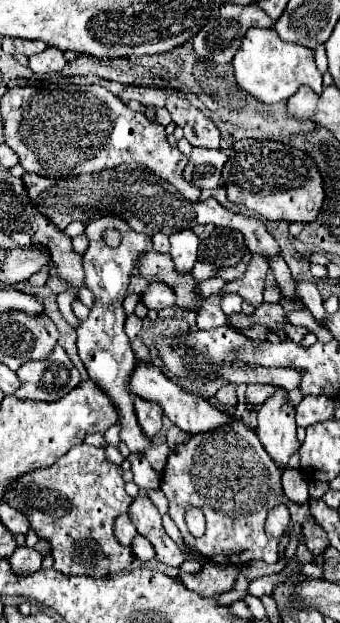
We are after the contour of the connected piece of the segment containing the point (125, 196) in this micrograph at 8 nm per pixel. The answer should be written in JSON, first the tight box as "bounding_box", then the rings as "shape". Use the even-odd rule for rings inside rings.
{"bounding_box":[23,163,295,299],"shape":[[[123,163],[115,169],[99,171],[99,173],[83,173],[79,177],[69,177],[69,179],[45,179],[39,175],[25,175],[23,177],[25,187],[29,189],[29,197],[33,205],[49,217],[59,229],[65,229],[73,221],[91,221],[91,217],[107,217],[115,215],[123,219],[133,231],[155,235],[155,233],[165,233],[173,235],[183,229],[193,229],[199,223],[213,223],[217,227],[229,227],[235,231],[241,231],[247,249],[251,253],[261,253],[261,255],[273,255],[271,261],[271,271],[275,275],[277,285],[281,287],[281,293],[295,299],[295,281],[291,277],[291,271],[287,263],[281,257],[277,241],[267,233],[263,221],[243,215],[243,213],[233,213],[225,209],[221,203],[217,203],[213,197],[205,201],[187,201],[179,197],[179,191],[171,187],[167,181],[163,181],[159,175],[155,175],[151,169],[139,165],[139,163]]]}

